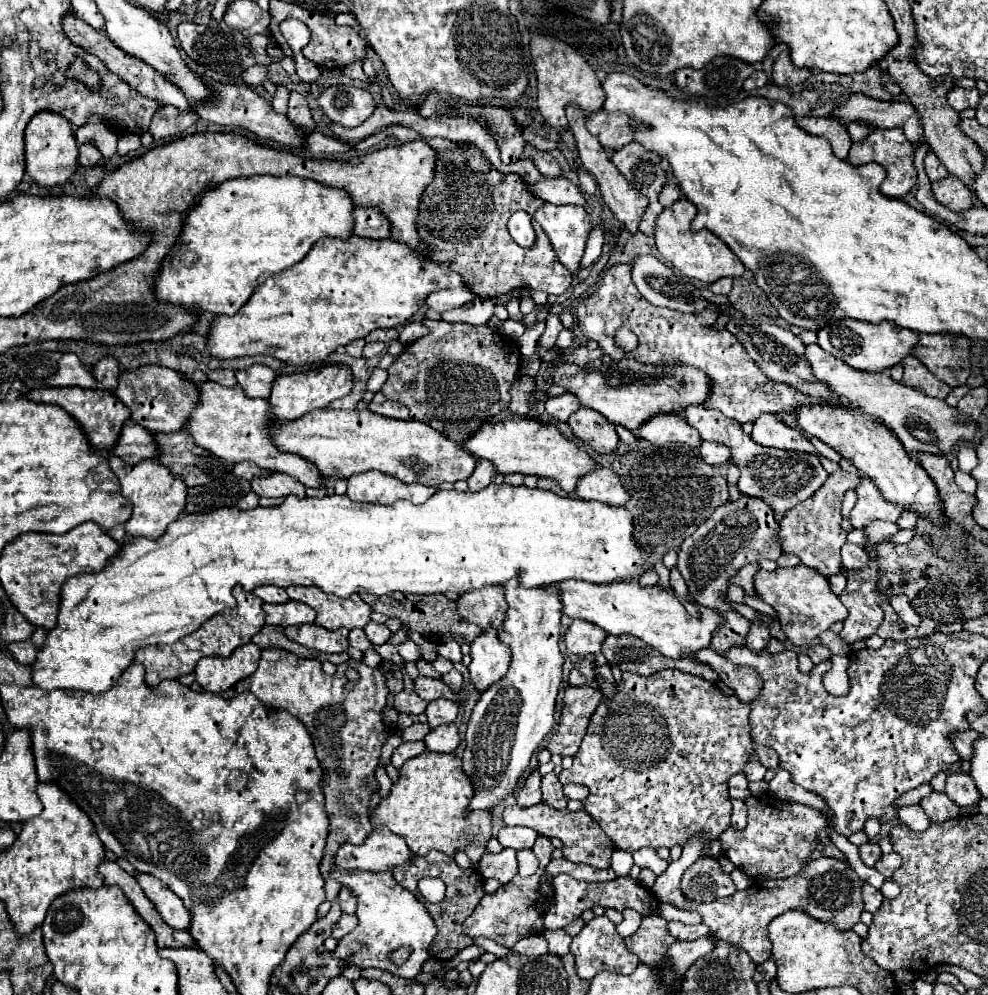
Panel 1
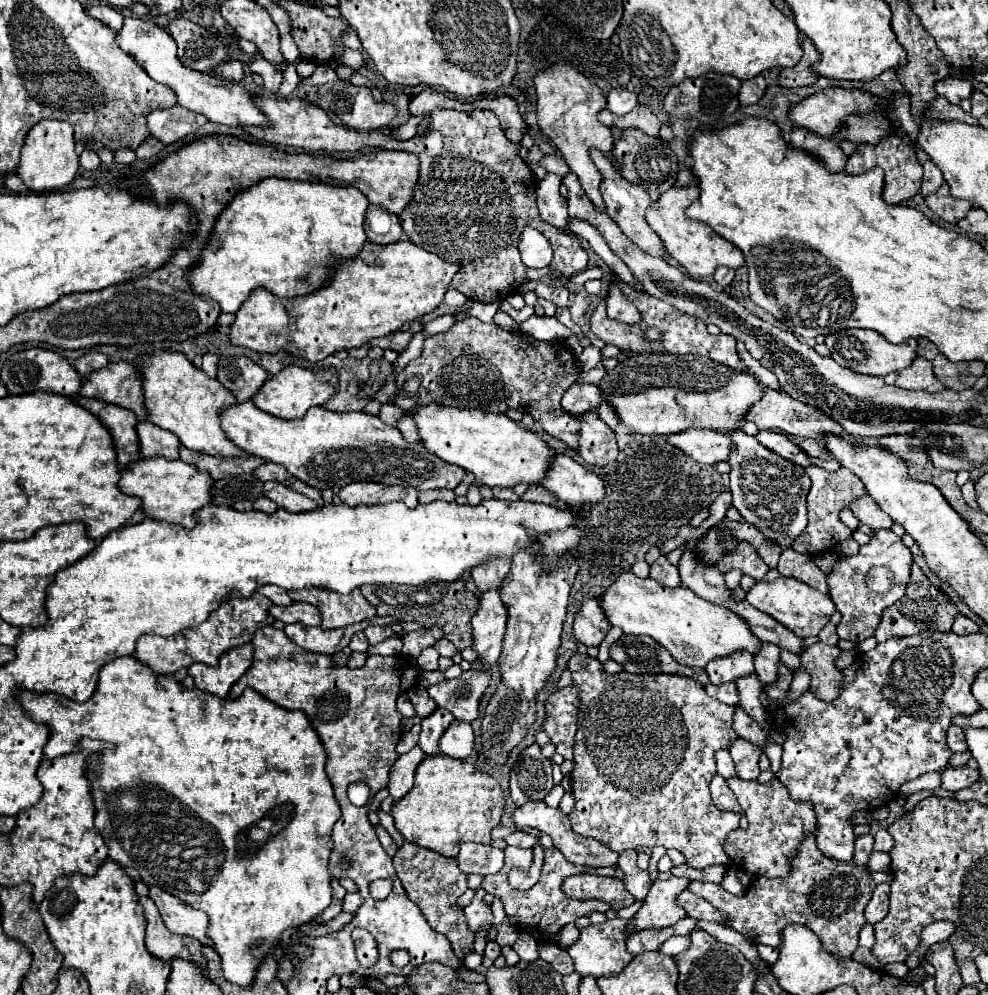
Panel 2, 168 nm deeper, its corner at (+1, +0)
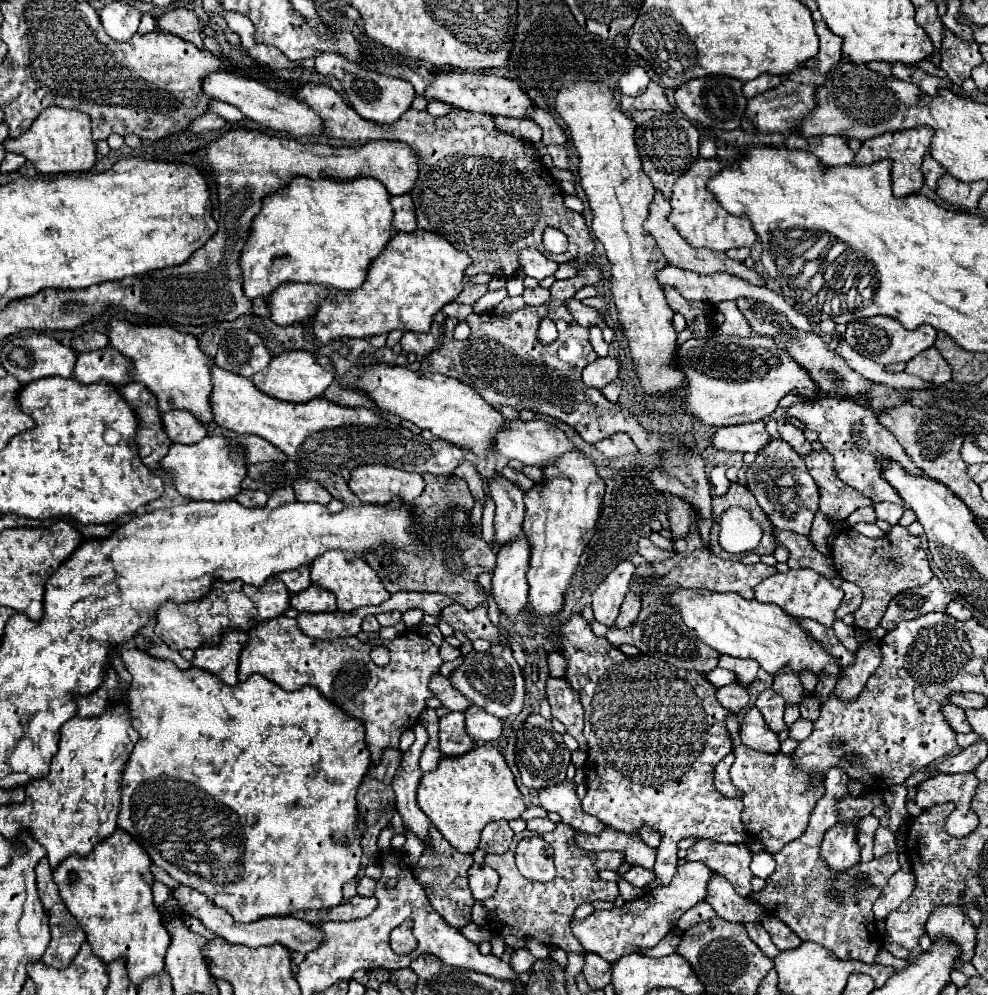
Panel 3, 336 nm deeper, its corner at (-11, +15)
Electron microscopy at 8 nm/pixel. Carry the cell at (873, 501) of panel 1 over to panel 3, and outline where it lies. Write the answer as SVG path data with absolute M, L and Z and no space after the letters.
M879 502L879 504L873 504L873 508L877 512L877 518L889 522L891 526L895 526L899 522L899 518L903 516L903 508L897 504L891 504L891 502Z

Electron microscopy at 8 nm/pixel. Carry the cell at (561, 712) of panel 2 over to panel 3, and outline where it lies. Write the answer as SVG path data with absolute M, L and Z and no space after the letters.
M549 678L547 700L551 704L553 718L559 720L567 728L567 732L579 742L579 750L587 752L589 748L583 738L583 706L577 692L573 692L565 678Z

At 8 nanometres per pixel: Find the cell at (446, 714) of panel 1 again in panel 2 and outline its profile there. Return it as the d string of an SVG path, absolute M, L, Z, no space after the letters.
M435 709L429 717L425 717L421 721L421 737L419 737L419 747L427 753L427 755L437 755L439 753L439 737L443 735L443 731L449 727L449 723L455 717L443 709Z

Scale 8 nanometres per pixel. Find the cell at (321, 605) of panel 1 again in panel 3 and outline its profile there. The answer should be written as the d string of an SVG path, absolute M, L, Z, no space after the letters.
M325 552L323 556L315 558L311 564L311 582L315 586L327 588L337 596L337 606L341 612L351 612L359 606L367 604L381 604L389 600L389 592L385 590L383 582L379 580L377 572L361 558L361 556L351 556L351 552Z

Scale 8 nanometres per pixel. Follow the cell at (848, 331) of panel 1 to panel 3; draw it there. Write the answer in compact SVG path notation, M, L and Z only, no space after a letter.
M873 316L873 318L849 322L847 332L845 332L845 340L853 350L857 350L861 356L865 356L873 362L879 362L883 366L911 360L919 352L931 348L935 338L937 338L937 330L931 326L919 326L917 330L905 330L899 324L899 320L889 318L889 316Z

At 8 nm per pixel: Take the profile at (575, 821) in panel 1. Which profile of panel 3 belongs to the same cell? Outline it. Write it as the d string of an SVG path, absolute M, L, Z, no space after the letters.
M569 780L539 790L539 800L545 810L557 812L561 816L561 822L569 824L575 830L599 834L605 828L605 824L601 824L595 816L583 812L581 800L575 794L575 784Z

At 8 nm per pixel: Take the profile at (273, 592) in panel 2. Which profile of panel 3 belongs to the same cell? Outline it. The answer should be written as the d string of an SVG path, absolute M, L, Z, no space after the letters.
M307 566L307 568L297 568L295 572L283 572L283 574L277 574L277 578L285 582L285 586L289 588L289 592L297 594L297 592L305 590L305 588L311 584L309 572L311 572L311 568Z

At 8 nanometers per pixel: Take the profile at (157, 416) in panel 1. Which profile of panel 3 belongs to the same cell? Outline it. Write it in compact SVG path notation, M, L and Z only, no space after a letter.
M107 346L95 352L77 354L73 378L83 384L105 380L117 386L129 382L129 370L131 370L131 360L119 354L119 350Z

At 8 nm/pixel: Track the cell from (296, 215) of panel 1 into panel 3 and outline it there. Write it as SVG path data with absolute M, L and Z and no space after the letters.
M293 178L289 186L285 186L283 190L267 196L263 200L263 208L261 212L255 216L253 220L253 226L251 226L251 234L249 234L249 240L245 242L245 248L241 252L241 270L243 270L243 290L245 290L245 296L247 298L257 298L257 296L269 296L275 288L279 288L281 284L285 282L297 282L297 283L313 283L321 284L324 286L333 286L333 288L339 288L339 290L355 290L363 284L369 266L373 262L373 258L387 246L387 242L391 240L393 236L393 208L391 208L391 202L389 202L389 192L387 188L375 180L375 178L355 178L351 182L337 182L337 180L329 180L329 178L321 178L321 180L309 180L309 178Z

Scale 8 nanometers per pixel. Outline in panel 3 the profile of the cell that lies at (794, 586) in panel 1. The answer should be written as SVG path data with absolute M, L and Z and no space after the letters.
M801 568L801 570L789 570L785 574L773 574L767 580L759 582L755 600L757 602L773 602L795 618L811 618L829 628L835 622L835 612L843 600L843 590L833 586L827 578L823 578L815 570Z

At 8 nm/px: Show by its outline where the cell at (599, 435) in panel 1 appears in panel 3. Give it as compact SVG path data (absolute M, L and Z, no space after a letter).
M615 434L611 438L605 438L597 444L597 450L603 452L607 458L617 458L623 454L635 454L637 448L633 444L633 440L627 434Z

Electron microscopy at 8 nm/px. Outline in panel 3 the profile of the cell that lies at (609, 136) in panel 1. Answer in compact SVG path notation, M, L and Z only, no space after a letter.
M649 82L647 90L637 96L637 98L631 98L631 96L623 96L621 98L621 110L629 112L629 110L661 110L661 112L671 112L671 104L665 96L665 90L655 84L655 82Z

